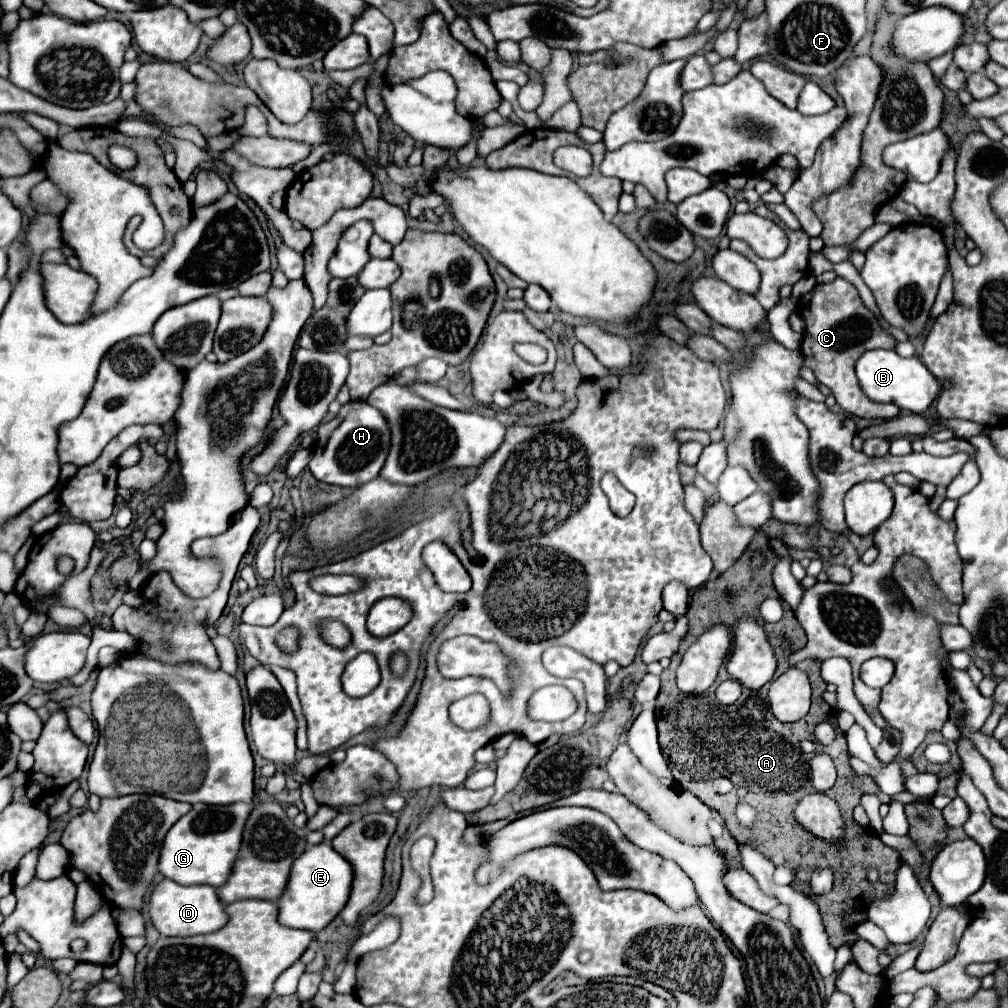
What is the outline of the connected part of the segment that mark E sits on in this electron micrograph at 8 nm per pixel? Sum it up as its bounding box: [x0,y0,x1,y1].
[277,844,353,932]

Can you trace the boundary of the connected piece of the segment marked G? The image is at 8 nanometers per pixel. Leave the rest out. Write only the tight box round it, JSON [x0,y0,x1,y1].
[157,802,253,888]

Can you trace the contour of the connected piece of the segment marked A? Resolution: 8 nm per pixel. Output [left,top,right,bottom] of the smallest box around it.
[657,650,899,948]

